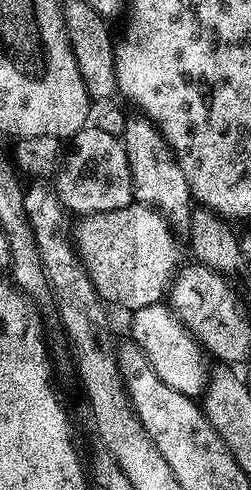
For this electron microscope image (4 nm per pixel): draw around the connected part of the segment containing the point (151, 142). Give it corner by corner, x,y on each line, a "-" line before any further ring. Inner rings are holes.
144,115
136,116
127,118
125,130
119,133
119,140
125,147
125,155
131,171
133,201
158,210
174,230
188,230
191,207
187,201
189,202
191,194
187,179
156,124

